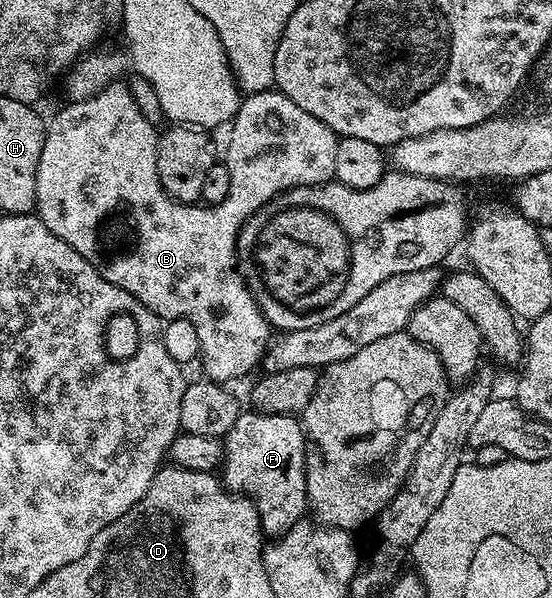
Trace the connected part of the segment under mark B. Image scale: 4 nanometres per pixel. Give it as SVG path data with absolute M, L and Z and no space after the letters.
M121 80L113 82L104 90L100 90L93 98L84 98L78 102L70 101L69 106L63 107L53 119L51 117L48 119L43 140L43 152L39 156L39 168L35 176L35 196L37 197L35 213L38 218L43 220L43 224L47 224L47 228L51 232L55 232L55 236L59 236L59 240L71 244L71 248L75 248L75 252L79 252L79 256L86 258L107 281L131 292L131 296L135 296L135 300L142 302L151 313L157 315L158 319L182 318L184 322L188 322L189 328L195 332L197 337L199 363L201 362L202 368L205 369L204 377L210 382L233 384L236 378L241 378L244 374L251 373L256 366L262 365L267 354L267 347L270 345L269 334L271 335L269 321L261 314L257 302L253 299L253 293L249 291L245 279L241 277L241 272L237 268L237 233L241 231L241 225L248 220L249 215L255 213L261 206L267 206L272 198L276 198L283 191L296 186L324 186L325 183L334 181L335 148L339 141L339 135L331 128L327 128L327 124L323 124L323 120L315 120L315 116L311 116L311 112L303 112L303 108L299 108L299 104L295 104L295 100L291 100L276 88L260 90L258 94L242 97L241 106L231 123L233 131L229 134L229 147L226 148L225 155L223 155L225 167L231 172L231 192L227 192L227 200L223 200L218 206L171 204L169 194L163 188L157 171L159 130L156 130L145 119L145 114L141 111L136 96L123 83L124 81Z

